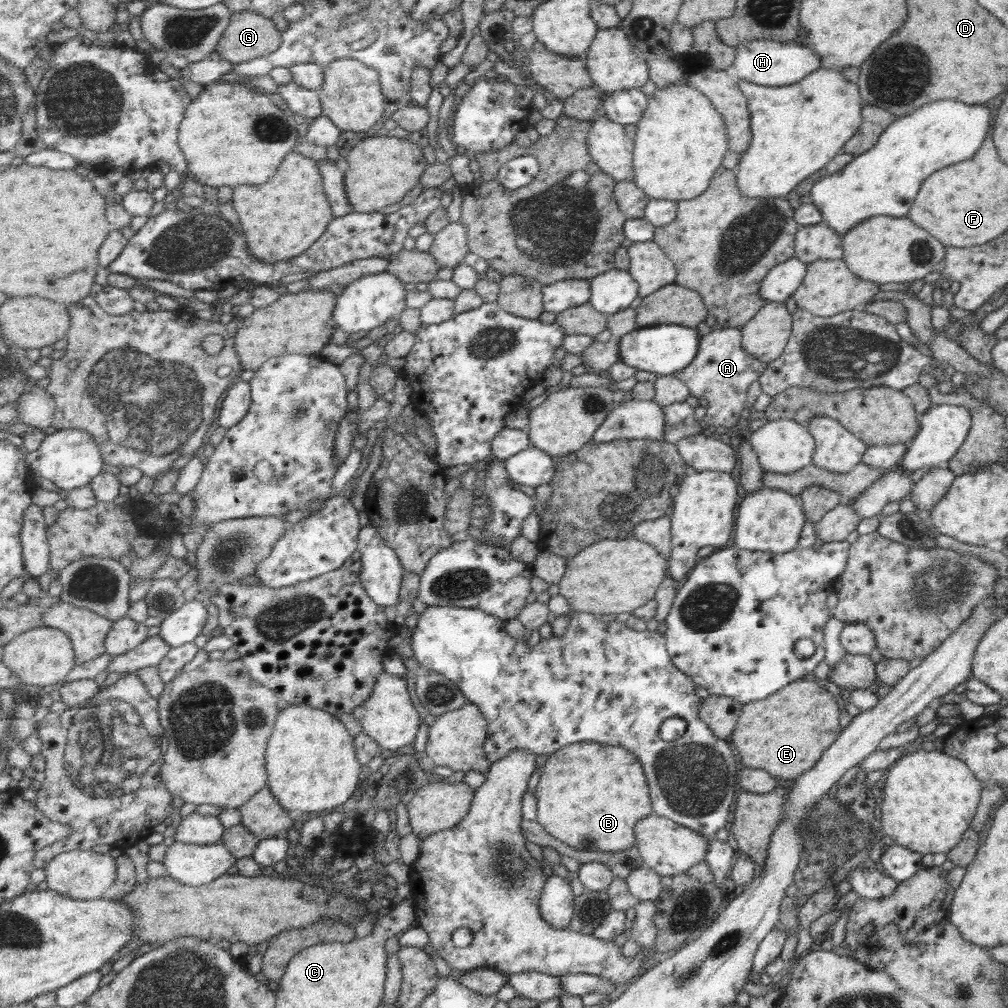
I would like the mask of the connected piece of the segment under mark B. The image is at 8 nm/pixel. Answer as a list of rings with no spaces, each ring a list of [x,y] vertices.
[[[578,743],[566,746],[552,755],[542,768],[535,796],[538,800],[538,822],[556,838],[580,850],[618,852],[637,846],[637,824],[655,810],[651,786],[638,755],[622,746],[603,743]]]

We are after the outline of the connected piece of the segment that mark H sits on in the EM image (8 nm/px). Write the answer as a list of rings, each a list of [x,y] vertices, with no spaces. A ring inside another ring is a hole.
[[[774,40],[745,41],[735,47],[736,60],[731,66],[731,72],[737,80],[744,79],[766,86],[786,86],[797,83],[806,75],[821,68],[819,56],[807,46],[797,41],[778,42]]]

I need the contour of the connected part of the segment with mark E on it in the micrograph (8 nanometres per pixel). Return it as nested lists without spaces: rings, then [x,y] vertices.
[[[809,677],[788,684],[764,700],[743,704],[736,730],[730,736],[743,766],[762,768],[780,781],[810,770],[841,733],[837,697],[827,684]]]

